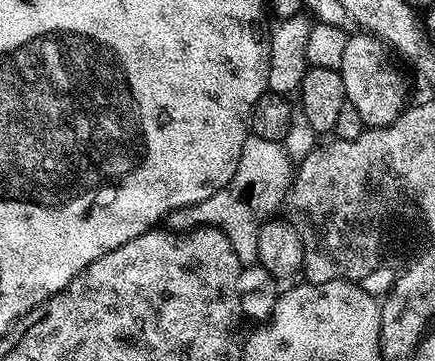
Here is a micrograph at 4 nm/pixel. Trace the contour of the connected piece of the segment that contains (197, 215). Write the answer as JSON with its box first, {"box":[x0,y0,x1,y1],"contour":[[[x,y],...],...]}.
{"box":[168,135,294,266],"contour":[[[250,135],[243,143],[241,158],[235,167],[231,183],[215,191],[211,199],[203,199],[203,203],[188,205],[169,214],[168,228],[188,231],[198,227],[220,227],[235,247],[235,255],[241,260],[242,266],[254,264],[257,261],[259,231],[276,214],[273,212],[282,208],[285,195],[289,192],[289,184],[293,182],[294,172],[294,162],[282,142]]]}

